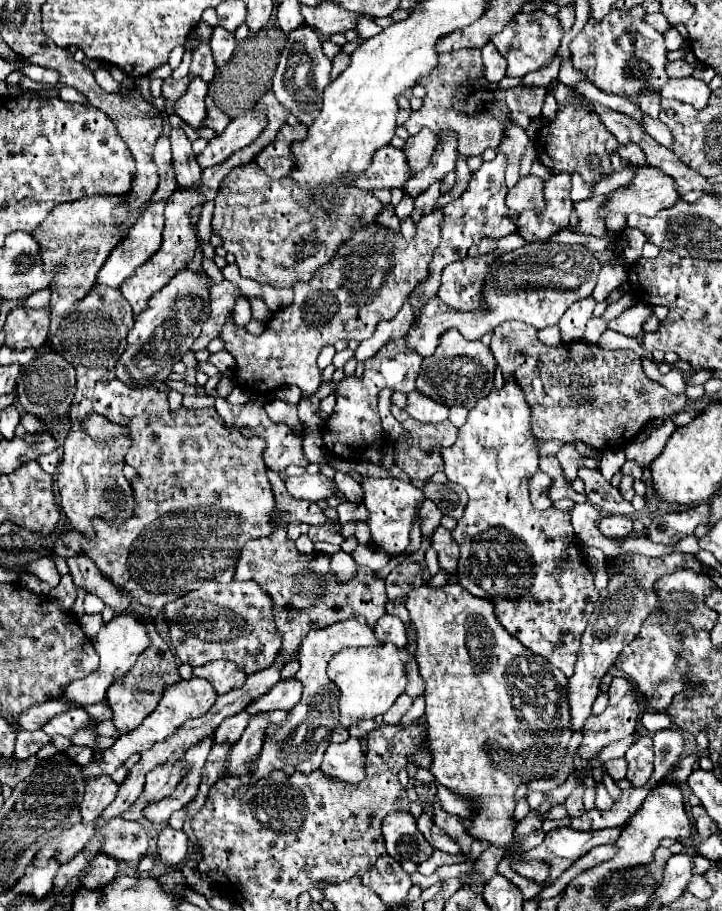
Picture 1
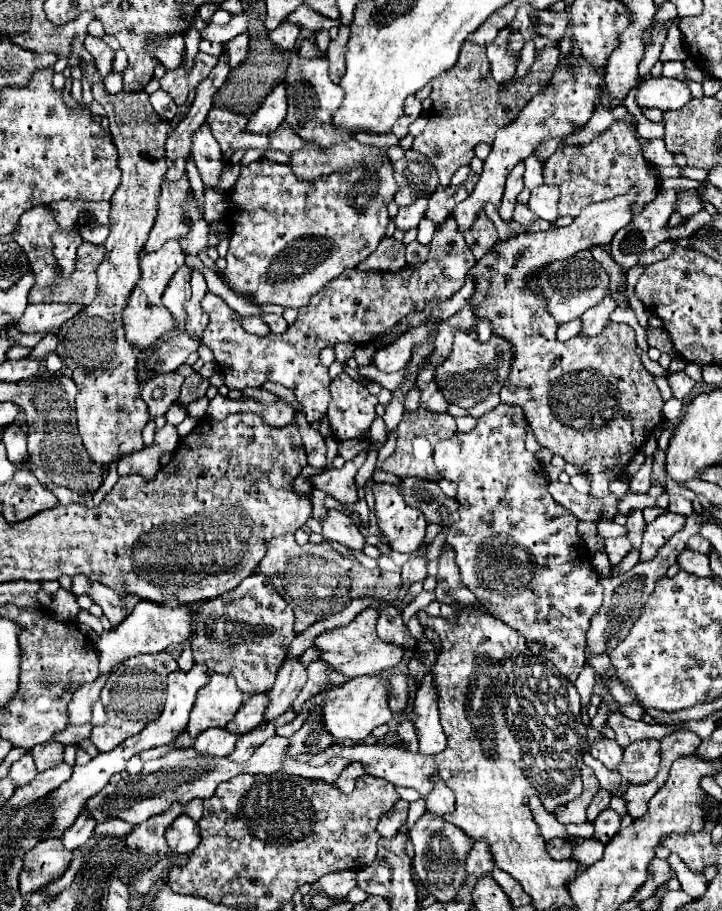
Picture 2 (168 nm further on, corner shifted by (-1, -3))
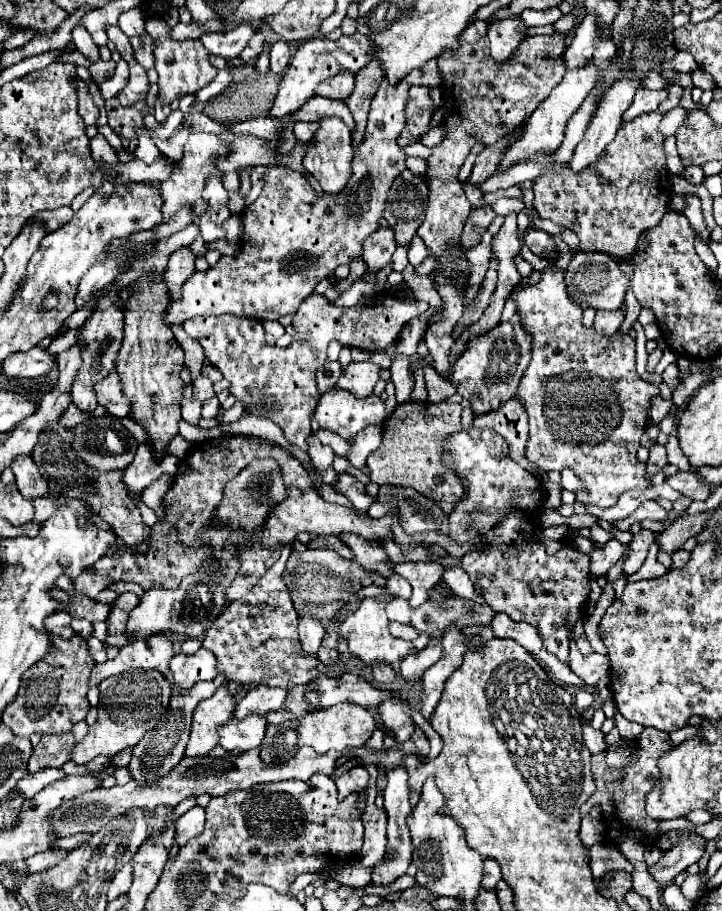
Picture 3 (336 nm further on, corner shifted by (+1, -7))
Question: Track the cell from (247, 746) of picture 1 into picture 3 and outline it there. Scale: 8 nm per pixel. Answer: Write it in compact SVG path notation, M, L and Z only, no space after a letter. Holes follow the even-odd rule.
M301 616L299 640L301 640L301 648L305 654L315 654L321 646L323 636L325 636L325 628L321 620L317 620L315 616Z

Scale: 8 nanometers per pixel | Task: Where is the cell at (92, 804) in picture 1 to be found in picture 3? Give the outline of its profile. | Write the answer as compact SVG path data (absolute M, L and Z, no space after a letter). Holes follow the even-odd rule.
M53 850L53 852L41 852L41 854L35 854L31 858L25 860L27 864L27 872L29 874L35 874L35 872L41 872L53 864L57 864L59 860L63 860L63 856L67 856L67 850Z

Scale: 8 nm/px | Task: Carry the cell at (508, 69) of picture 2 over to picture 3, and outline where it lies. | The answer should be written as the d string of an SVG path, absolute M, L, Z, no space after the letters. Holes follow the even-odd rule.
M521 16L493 20L487 26L489 26L489 40L491 40L491 56L497 62L509 60L511 52L527 36L527 26L523 24Z

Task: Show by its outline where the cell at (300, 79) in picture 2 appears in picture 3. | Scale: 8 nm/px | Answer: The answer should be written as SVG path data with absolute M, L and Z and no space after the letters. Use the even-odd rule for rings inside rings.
M323 118L319 120L319 126L321 126L319 132L313 136L315 148L311 150L311 154L303 158L303 166L307 168L307 172L311 172L319 180L325 192L341 194L351 178L351 160L353 160L351 130L345 126L341 118Z

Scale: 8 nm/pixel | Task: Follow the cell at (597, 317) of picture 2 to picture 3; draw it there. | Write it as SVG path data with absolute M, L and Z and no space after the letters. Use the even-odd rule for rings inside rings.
M599 310L597 316L595 316L593 328L597 332L605 334L605 336L613 336L619 330L623 318L625 318L625 312L623 310L615 310L615 312L603 312L603 310Z

